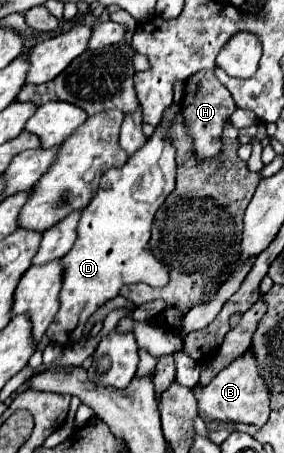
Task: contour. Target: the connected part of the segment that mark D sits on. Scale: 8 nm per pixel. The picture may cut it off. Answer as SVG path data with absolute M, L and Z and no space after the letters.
M172 103L168 111L164 111L162 123L154 129L154 135L146 145L134 153L124 167L110 169L102 175L100 189L84 209L78 223L78 239L64 257L64 285L60 291L62 305L46 331L50 343L58 343L62 347L78 343L92 313L106 301L118 297L124 285L144 281L152 287L164 287L168 283L168 269L150 255L148 241L154 213L174 189L176 147L166 133L178 111L180 105Z

